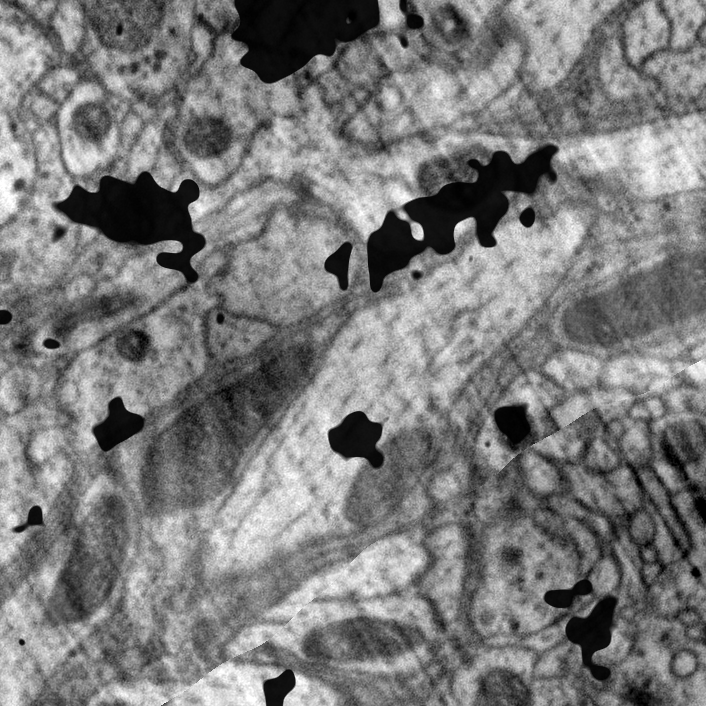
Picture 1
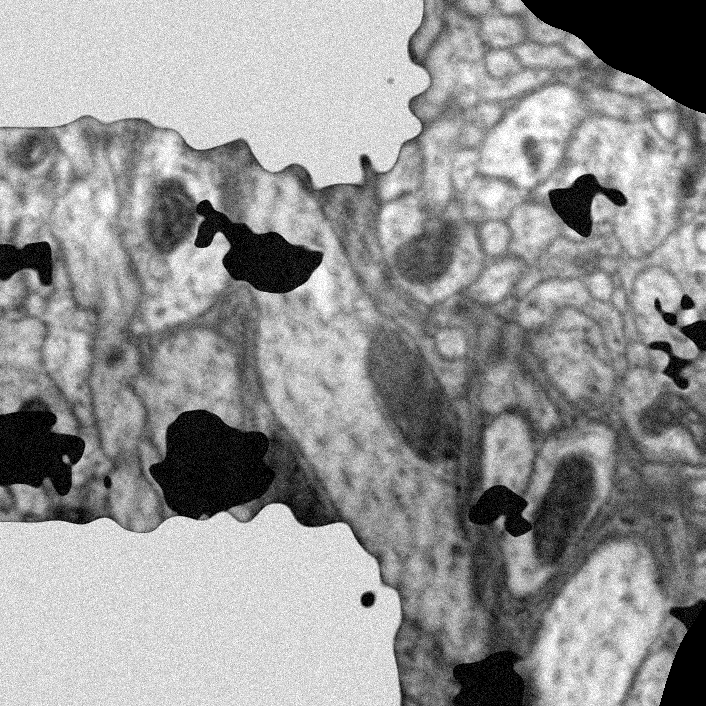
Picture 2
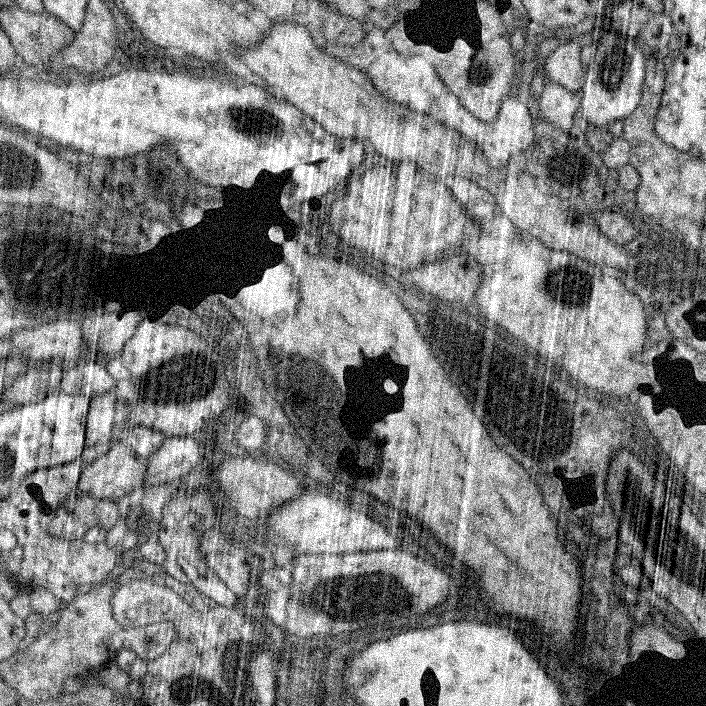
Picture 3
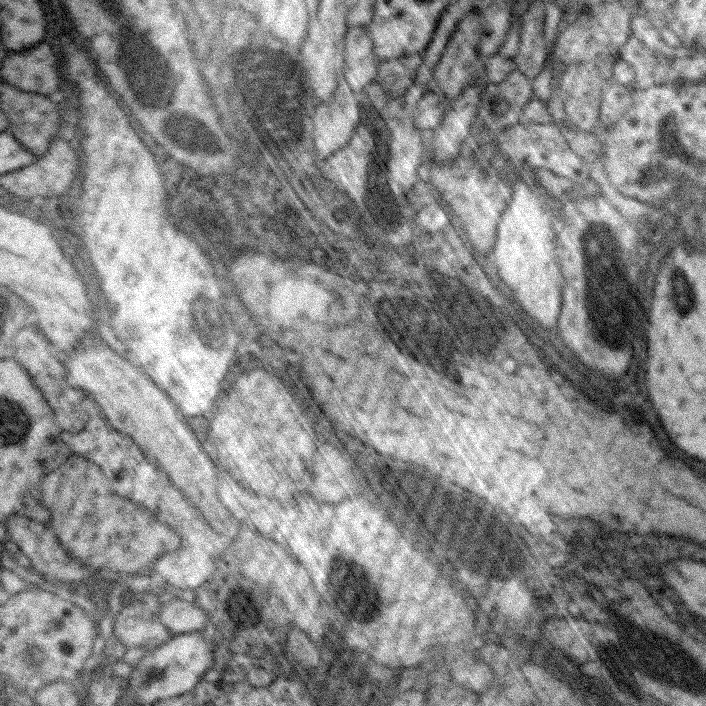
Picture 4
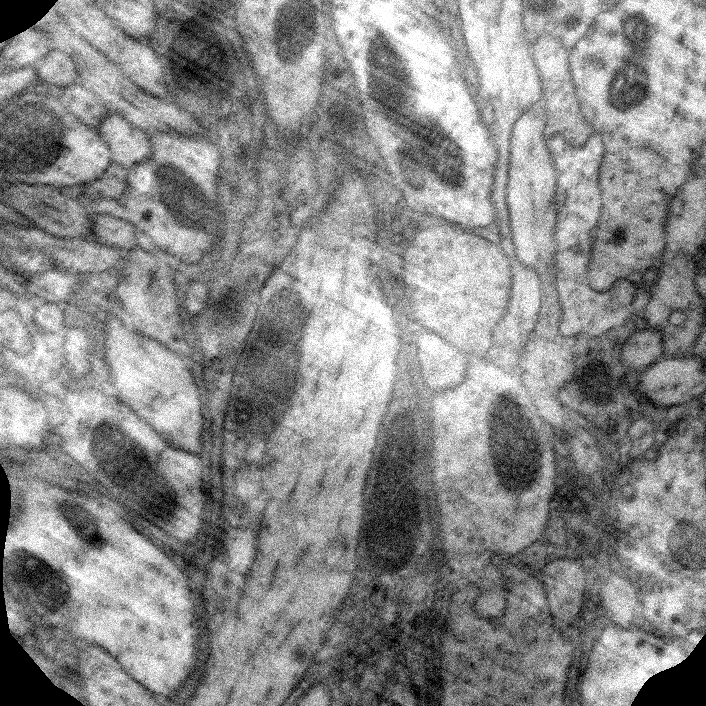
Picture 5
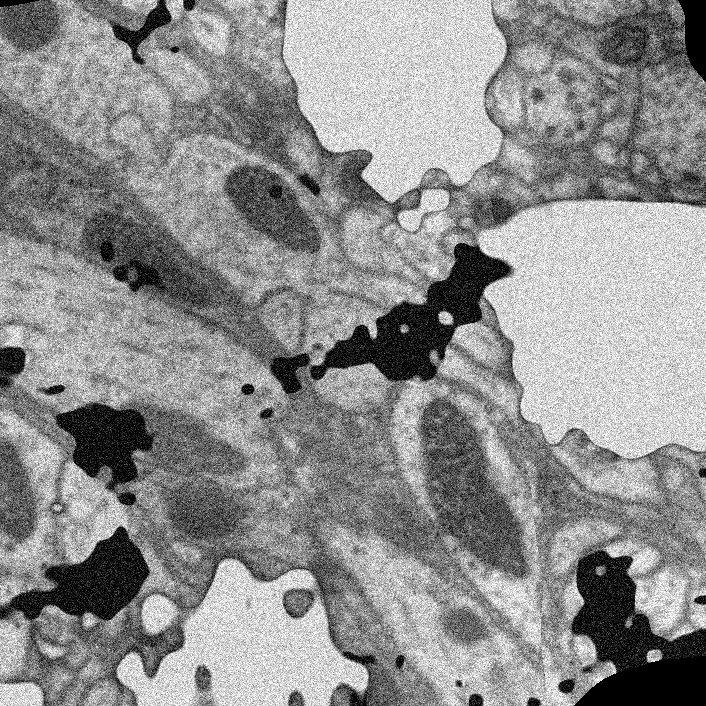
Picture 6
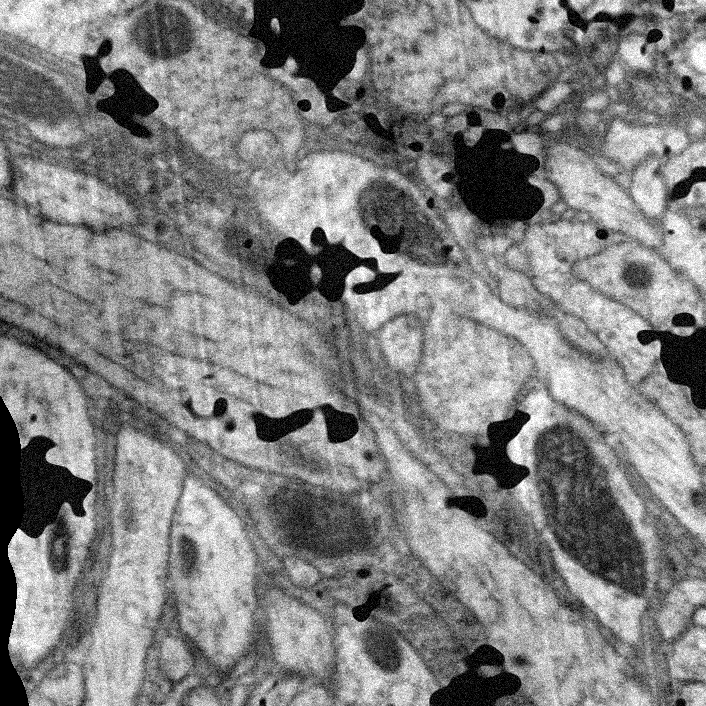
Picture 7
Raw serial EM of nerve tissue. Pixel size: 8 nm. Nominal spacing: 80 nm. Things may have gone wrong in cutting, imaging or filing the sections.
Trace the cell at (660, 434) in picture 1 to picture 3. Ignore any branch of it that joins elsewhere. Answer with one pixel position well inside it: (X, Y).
(30, 438)

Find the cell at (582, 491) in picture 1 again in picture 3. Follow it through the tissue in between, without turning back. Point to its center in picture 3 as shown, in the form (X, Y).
(117, 473)

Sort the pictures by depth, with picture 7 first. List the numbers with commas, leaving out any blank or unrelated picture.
7, 6, 5, 4, 3, 2, 1

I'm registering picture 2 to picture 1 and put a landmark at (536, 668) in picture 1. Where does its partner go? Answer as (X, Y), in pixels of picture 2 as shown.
(650, 376)

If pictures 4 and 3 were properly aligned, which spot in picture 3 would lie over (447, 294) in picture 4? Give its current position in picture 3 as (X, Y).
(322, 442)

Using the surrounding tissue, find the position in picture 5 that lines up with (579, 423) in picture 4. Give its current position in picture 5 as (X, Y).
(261, 550)

